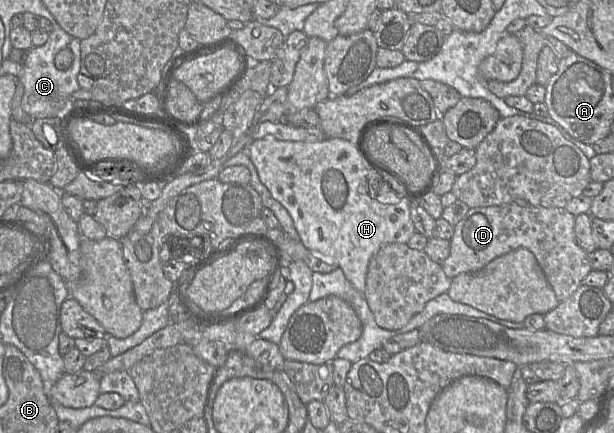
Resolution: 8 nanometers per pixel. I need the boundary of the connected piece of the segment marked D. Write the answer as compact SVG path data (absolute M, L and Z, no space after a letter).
M508 204L471 208L455 225L450 241L450 254L442 263L449 278L477 271L493 259L519 248L532 252L559 302L570 297L593 268L589 254L576 241L575 218L565 208L520 206Z

